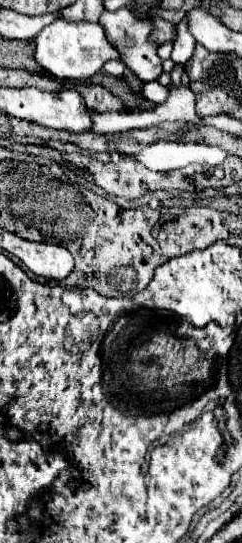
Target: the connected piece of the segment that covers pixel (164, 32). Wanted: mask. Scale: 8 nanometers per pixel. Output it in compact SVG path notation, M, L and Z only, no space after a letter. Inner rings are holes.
M154 19L156 21L156 29L154 29L154 41L158 41L158 45L162 45L164 41L172 41L176 39L176 25L162 21L162 19Z

